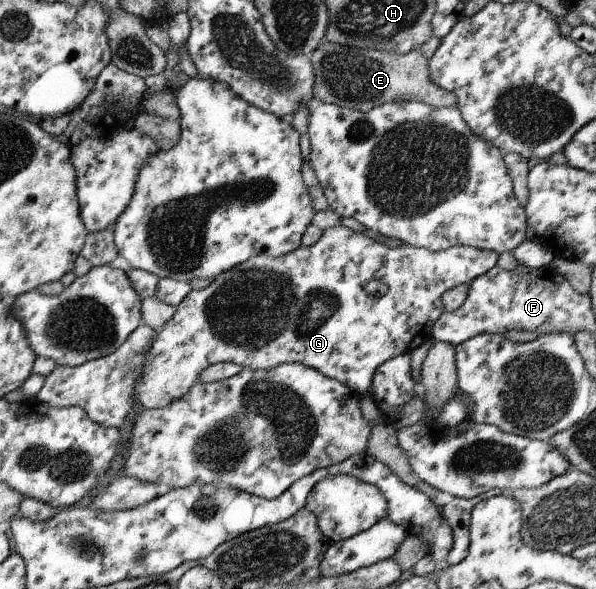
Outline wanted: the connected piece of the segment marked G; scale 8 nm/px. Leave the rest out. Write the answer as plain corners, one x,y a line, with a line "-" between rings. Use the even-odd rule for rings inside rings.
340,224
323,230
323,236
315,244
299,246
293,253
288,253
286,256
274,258
264,253
249,258
248,261
244,261
241,265
236,265
233,269
227,270
218,277
214,277
206,288
191,290
189,296
180,305
176,306
177,309
174,316
158,332
156,340
152,344
152,350
150,350
150,354
146,358
144,376
136,384
136,399
146,409
157,409
173,404
180,397
185,397
185,394
189,393
192,386
200,380
202,372
208,369
210,365
216,363
236,363
243,366
243,368
248,367
253,371
276,369
277,366
284,363
302,363
304,366
314,367
324,376
336,379
352,390
366,395
369,392
372,377
381,364
399,354
411,353
418,346
422,346
424,342
433,339
431,334
434,323
445,311
441,296
451,288
461,284
469,285
475,278
482,276
486,271
497,265
498,256
499,254
492,251
480,250
466,245
456,245
439,251
431,251
404,244
390,248

